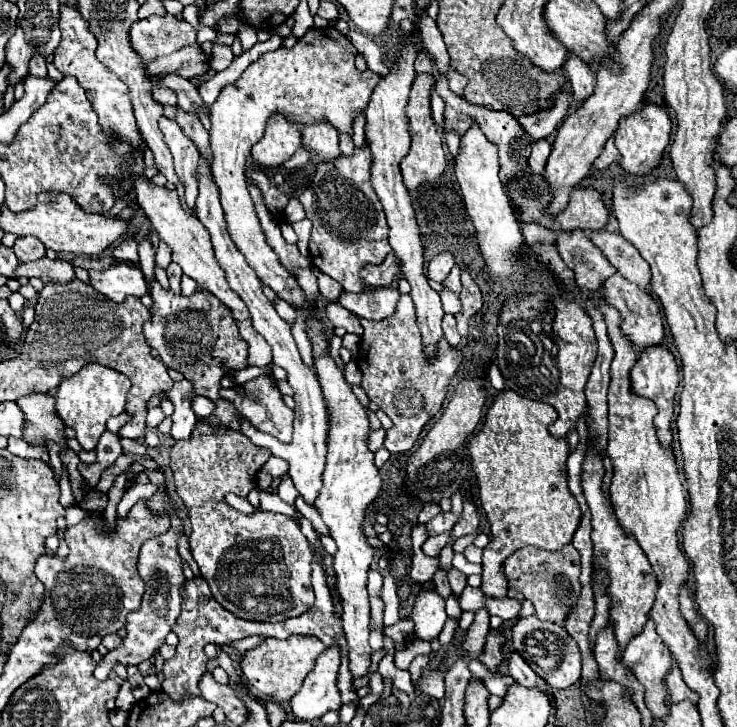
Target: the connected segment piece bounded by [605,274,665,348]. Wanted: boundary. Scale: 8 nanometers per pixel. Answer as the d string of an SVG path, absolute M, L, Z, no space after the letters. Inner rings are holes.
M613 274L611 278L607 278L605 282L605 300L615 306L621 314L623 314L623 324L621 330L625 336L631 338L631 342L637 348L647 348L653 344L661 344L665 330L663 330L663 318L659 312L659 306L655 304L655 300L651 298L651 294L647 294L645 290L641 290L635 282L629 282L627 278Z

